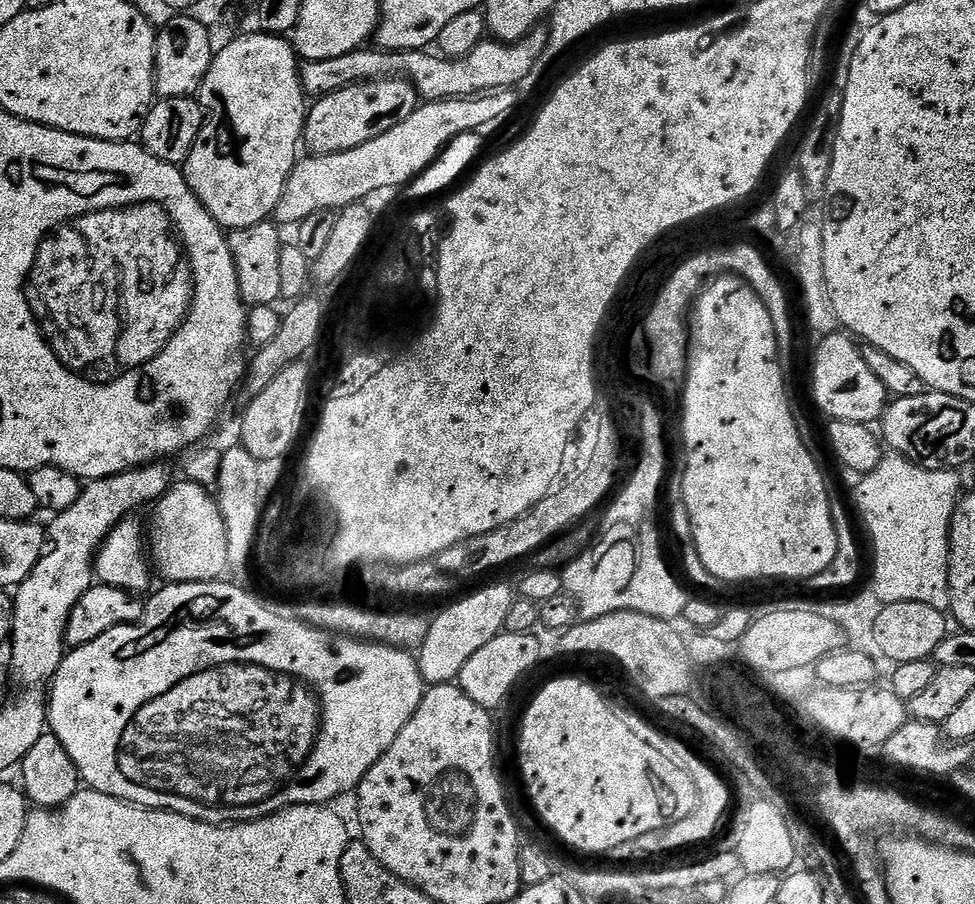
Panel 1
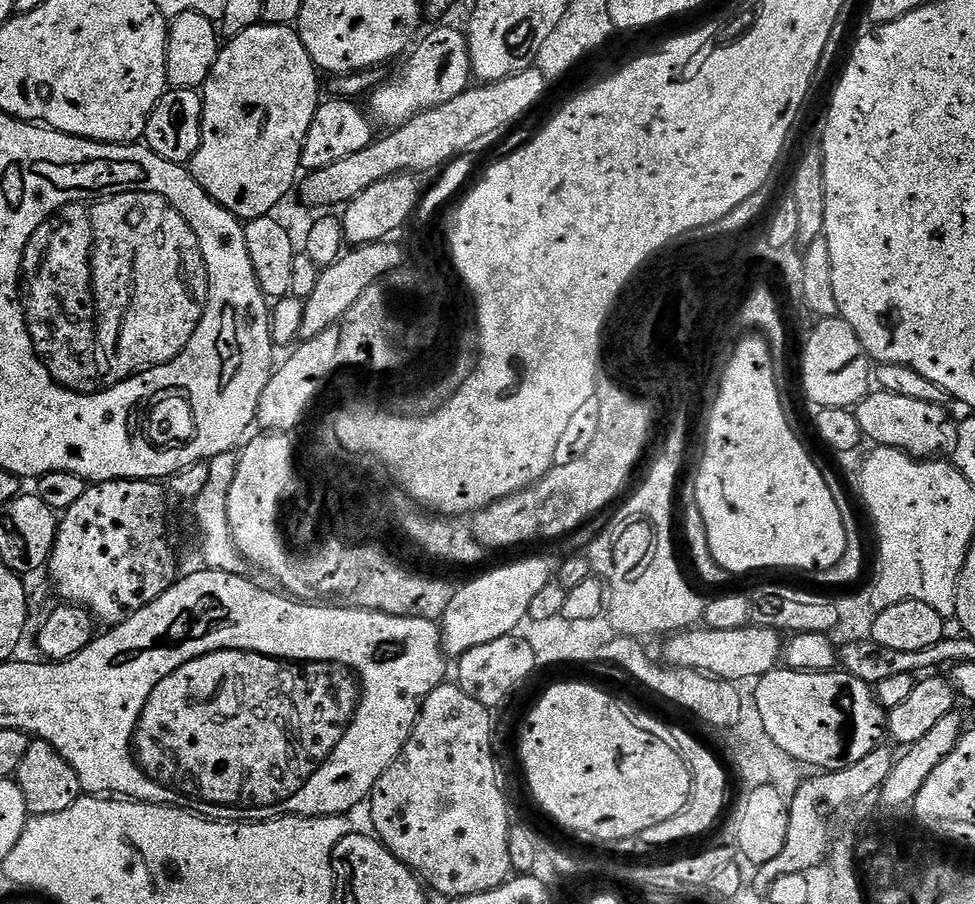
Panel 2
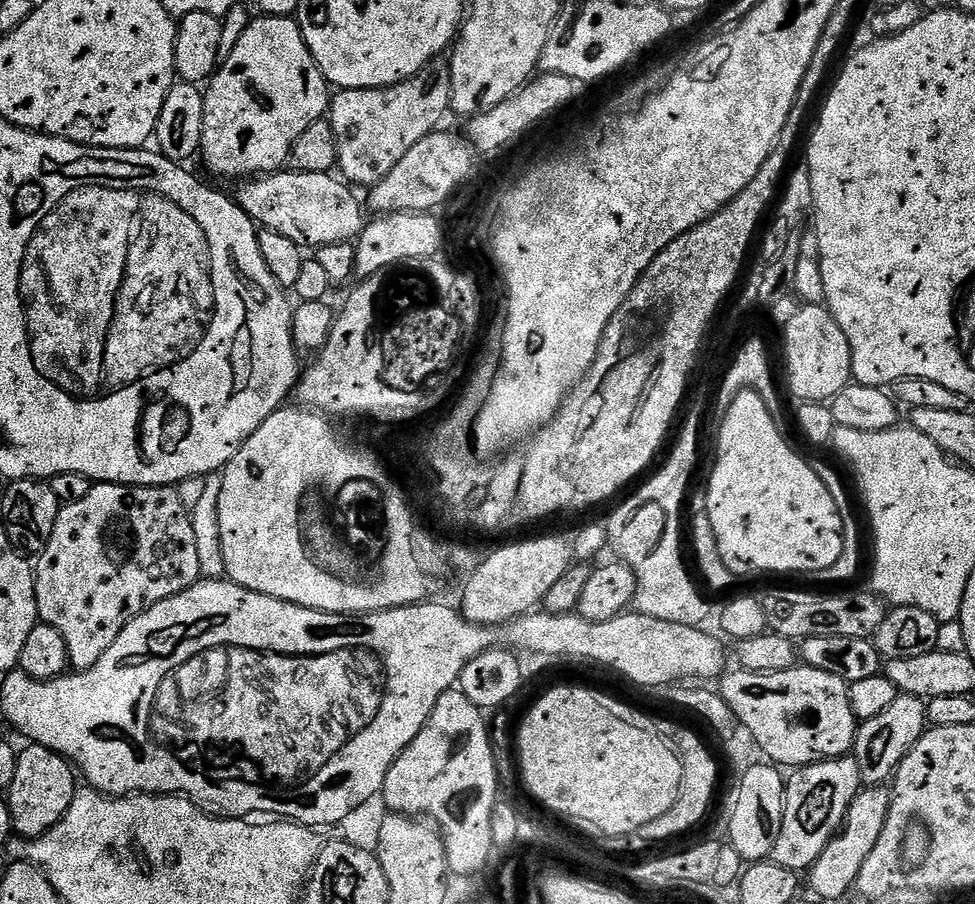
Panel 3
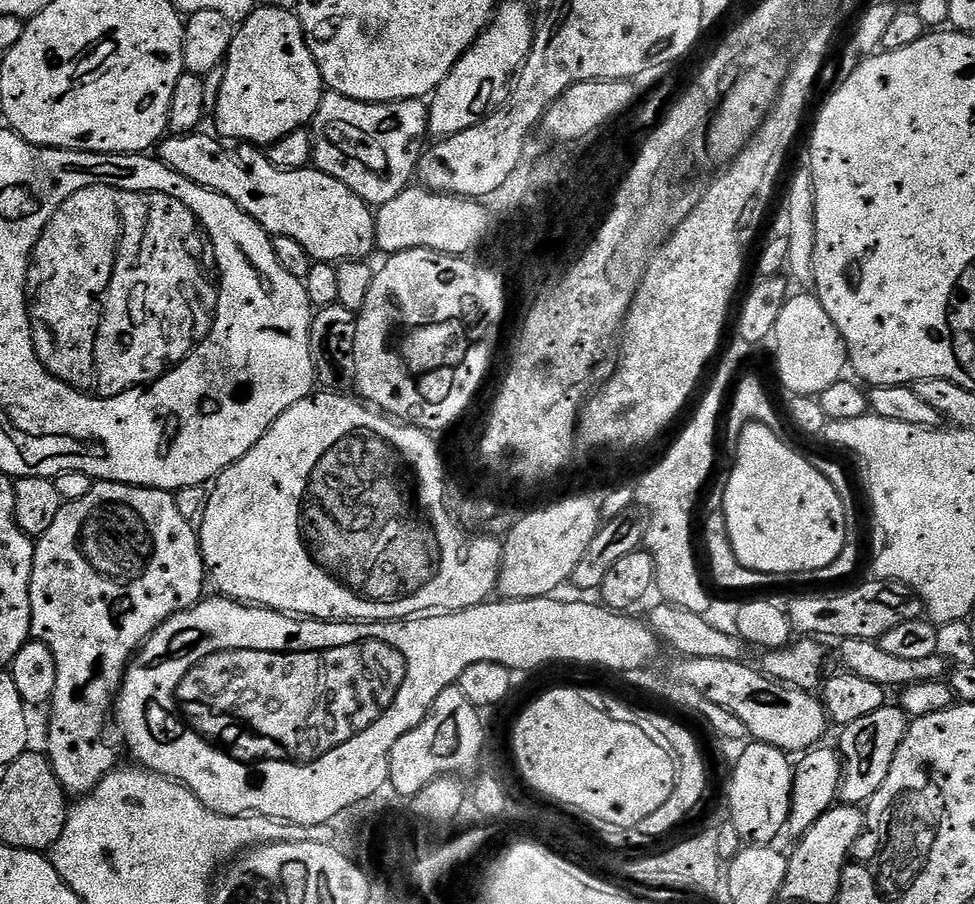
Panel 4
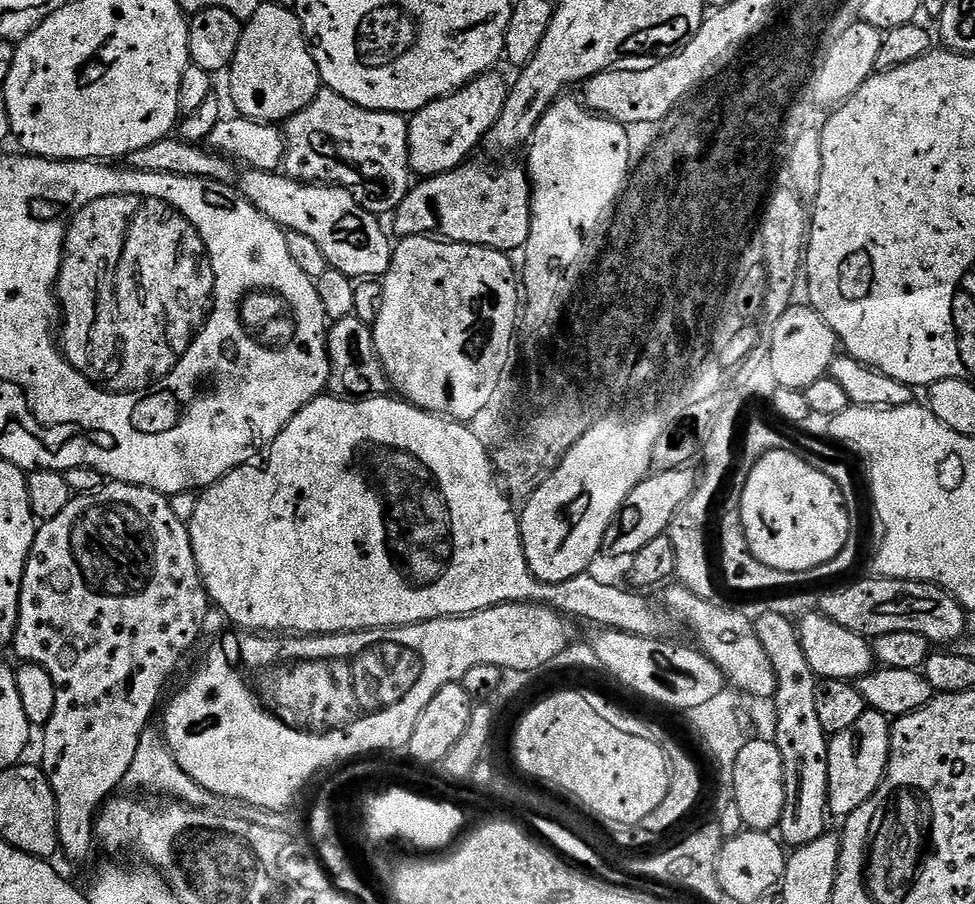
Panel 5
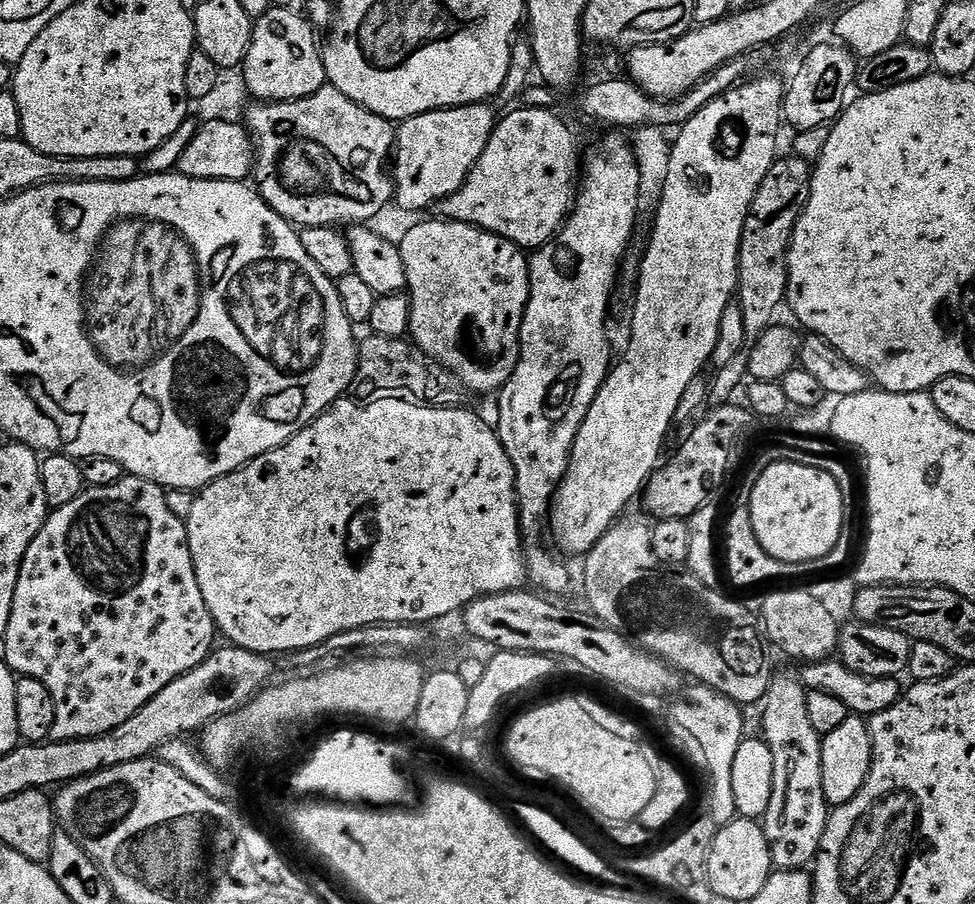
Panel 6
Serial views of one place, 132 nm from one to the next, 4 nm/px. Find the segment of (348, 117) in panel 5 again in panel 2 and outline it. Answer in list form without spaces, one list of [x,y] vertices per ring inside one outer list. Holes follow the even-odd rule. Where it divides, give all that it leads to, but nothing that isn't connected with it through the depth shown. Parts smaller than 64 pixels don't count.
[[[436,28],[433,32],[426,32],[419,37],[410,55],[403,61],[405,64],[400,76],[393,80],[385,79],[367,97],[366,108],[371,119],[377,125],[385,124],[385,129],[401,128],[418,114],[442,106],[450,102],[450,98],[458,98],[458,94],[470,87],[473,75],[467,35],[456,28]]]

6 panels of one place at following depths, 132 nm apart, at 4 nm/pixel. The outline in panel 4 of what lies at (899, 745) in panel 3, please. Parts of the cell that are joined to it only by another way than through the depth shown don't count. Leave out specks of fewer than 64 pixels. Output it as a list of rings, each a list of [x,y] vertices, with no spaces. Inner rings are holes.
[[[885,706],[841,731],[844,733],[840,736],[838,751],[842,757],[842,783],[838,796],[843,803],[867,805],[882,782],[886,782],[886,774],[890,774],[890,762],[894,762],[894,754],[908,732],[909,723],[910,718],[901,708]]]

